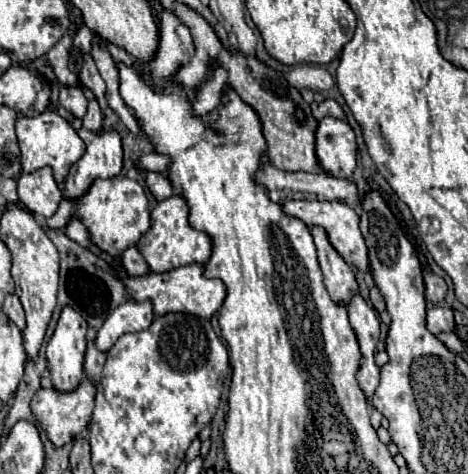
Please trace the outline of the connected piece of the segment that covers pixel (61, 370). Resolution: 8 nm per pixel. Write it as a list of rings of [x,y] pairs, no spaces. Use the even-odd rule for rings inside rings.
[[[63,309],[53,337],[47,343],[47,363],[53,389],[73,391],[83,379],[87,321],[75,309]]]

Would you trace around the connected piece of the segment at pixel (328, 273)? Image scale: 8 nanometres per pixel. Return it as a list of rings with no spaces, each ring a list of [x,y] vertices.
[[[315,225],[315,227],[311,227],[311,233],[313,233],[315,245],[317,245],[317,257],[319,257],[319,265],[321,265],[325,287],[327,287],[329,295],[335,301],[347,303],[347,293],[351,293],[351,289],[359,289],[351,267],[329,243],[329,237],[323,227]]]

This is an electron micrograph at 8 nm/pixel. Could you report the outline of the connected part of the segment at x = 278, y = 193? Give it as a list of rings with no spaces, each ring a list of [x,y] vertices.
[[[263,163],[261,169],[259,169],[259,173],[257,173],[257,181],[267,187],[269,197],[275,203],[279,203],[279,201],[285,203],[285,201],[291,201],[291,199],[341,201],[341,203],[345,203],[349,207],[355,207],[355,205],[361,203],[357,185],[351,179],[339,179],[339,177],[333,177],[333,175],[327,175],[327,173],[287,173],[287,171],[279,173],[279,171],[281,169],[275,169],[271,163]]]

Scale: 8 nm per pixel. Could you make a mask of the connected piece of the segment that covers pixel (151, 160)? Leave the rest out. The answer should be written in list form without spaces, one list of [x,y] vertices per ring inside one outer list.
[[[151,151],[151,153],[143,153],[141,157],[139,157],[139,161],[137,161],[137,167],[141,165],[145,171],[163,171],[163,173],[167,173],[167,165],[169,165],[171,161],[167,161],[167,157],[163,157],[163,155],[157,155],[155,151]]]

